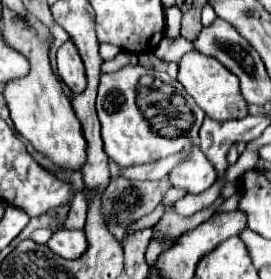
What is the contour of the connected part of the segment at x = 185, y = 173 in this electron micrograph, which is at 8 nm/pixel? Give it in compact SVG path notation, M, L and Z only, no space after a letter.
M194 145L190 157L170 173L170 183L188 193L200 193L216 181L216 175L214 165L210 165L208 157Z

